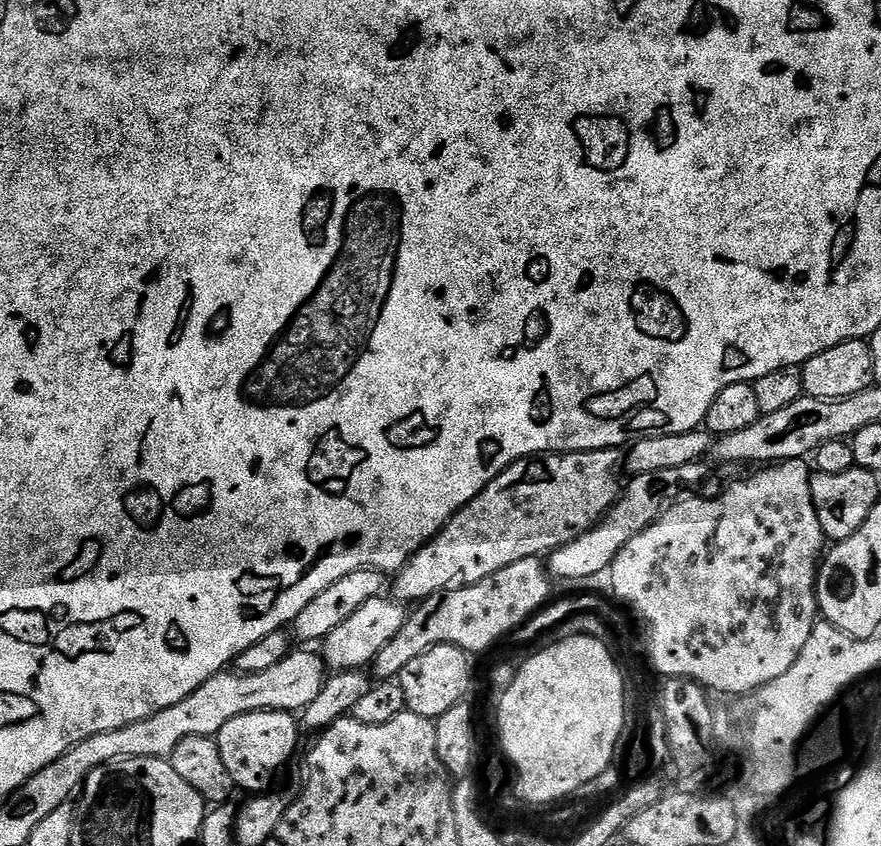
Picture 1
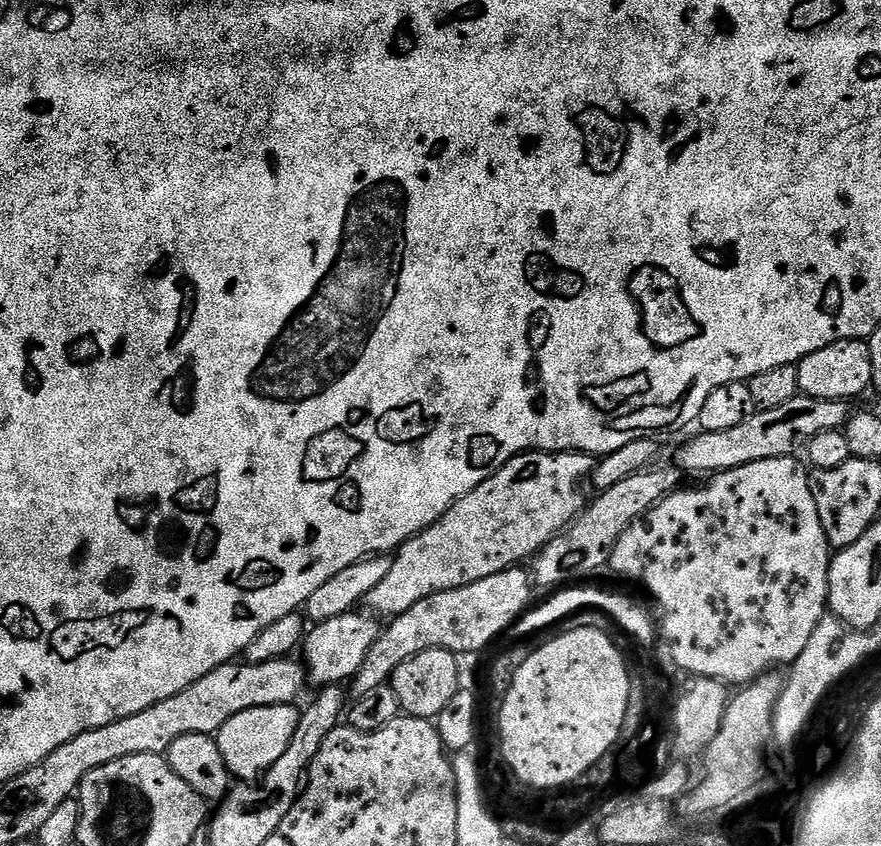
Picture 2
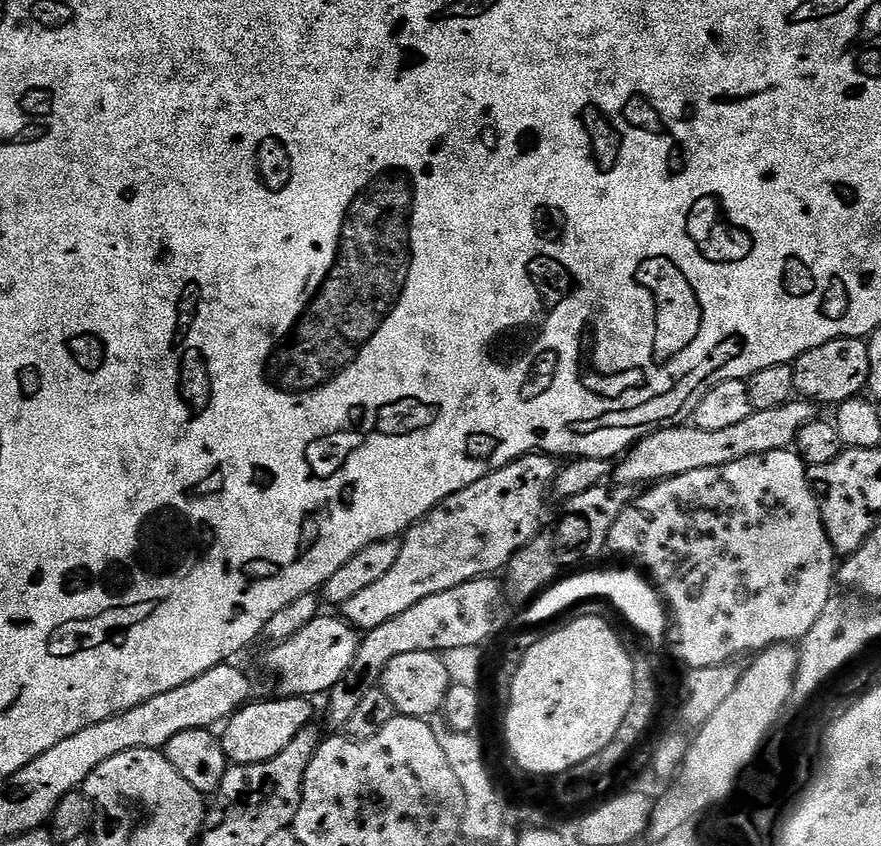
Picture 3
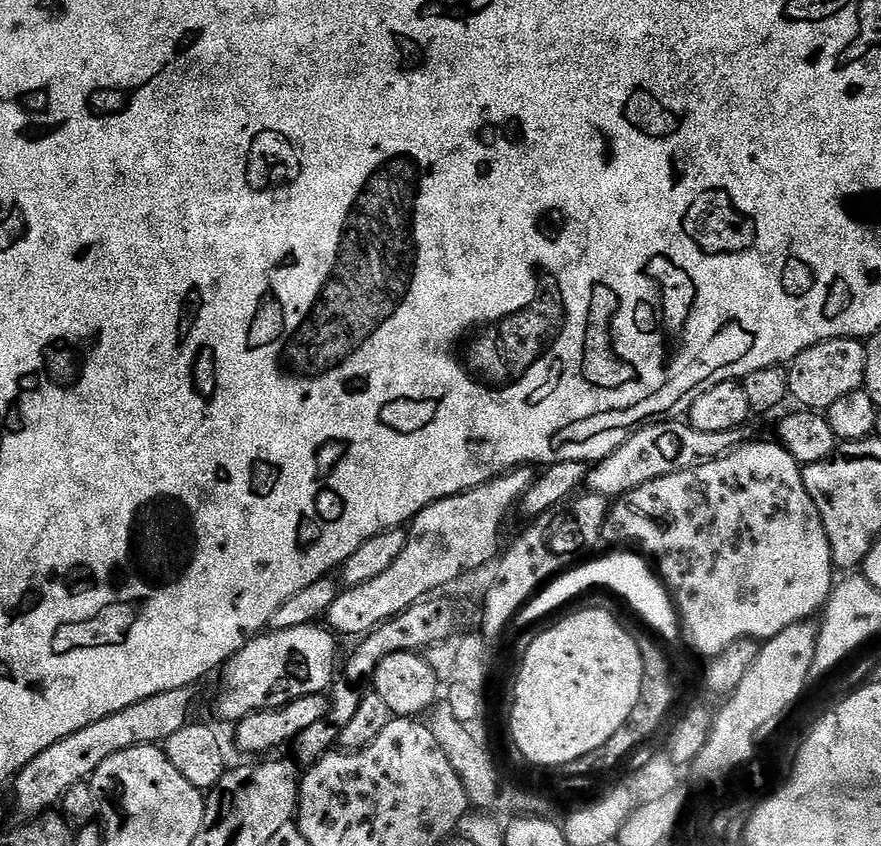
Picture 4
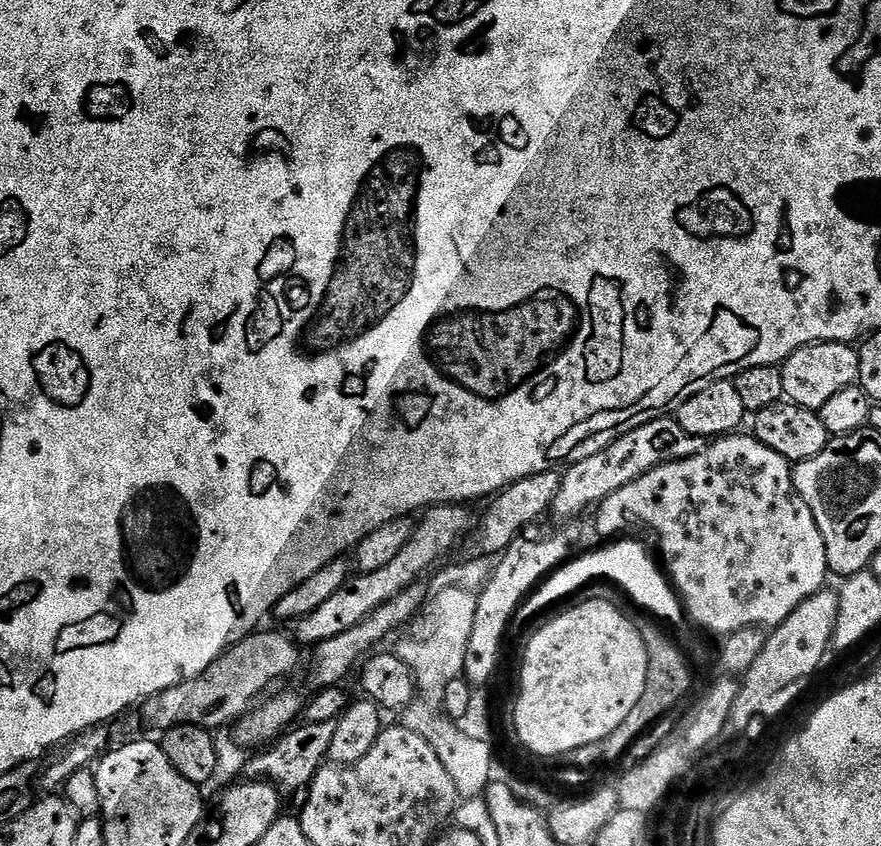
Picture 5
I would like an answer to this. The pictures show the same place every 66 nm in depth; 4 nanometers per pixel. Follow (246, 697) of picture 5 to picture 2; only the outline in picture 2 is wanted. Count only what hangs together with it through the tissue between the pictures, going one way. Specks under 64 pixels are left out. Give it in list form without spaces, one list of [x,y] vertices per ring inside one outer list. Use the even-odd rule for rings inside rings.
[[[364,610],[338,614],[338,618],[330,618],[315,625],[305,635],[302,645],[302,663],[306,669],[307,679],[311,683],[313,680],[316,686],[343,685],[351,681],[358,666],[362,666],[363,660],[366,659],[366,654],[370,654],[370,646],[374,646],[374,642],[379,638],[381,627],[381,621]]]

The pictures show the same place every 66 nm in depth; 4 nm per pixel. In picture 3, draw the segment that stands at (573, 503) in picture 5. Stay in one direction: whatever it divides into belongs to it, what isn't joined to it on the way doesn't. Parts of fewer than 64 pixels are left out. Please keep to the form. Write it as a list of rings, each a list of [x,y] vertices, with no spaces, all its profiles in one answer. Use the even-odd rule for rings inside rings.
[[[793,398],[778,410],[752,412],[750,418],[722,430],[702,430],[695,426],[657,428],[637,440],[614,468],[614,480],[620,486],[648,486],[658,480],[669,480],[690,470],[706,470],[706,466],[726,466],[742,458],[761,456],[779,448],[791,449],[802,426],[817,419],[818,408],[810,400]]]

